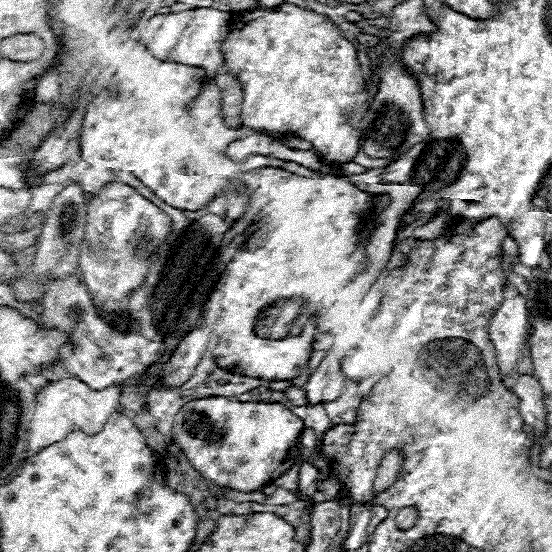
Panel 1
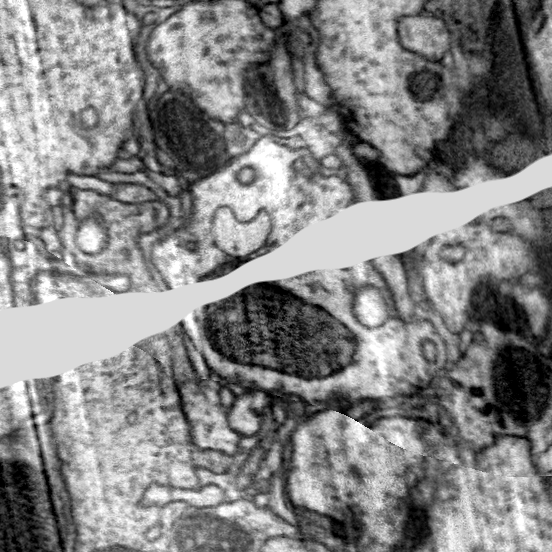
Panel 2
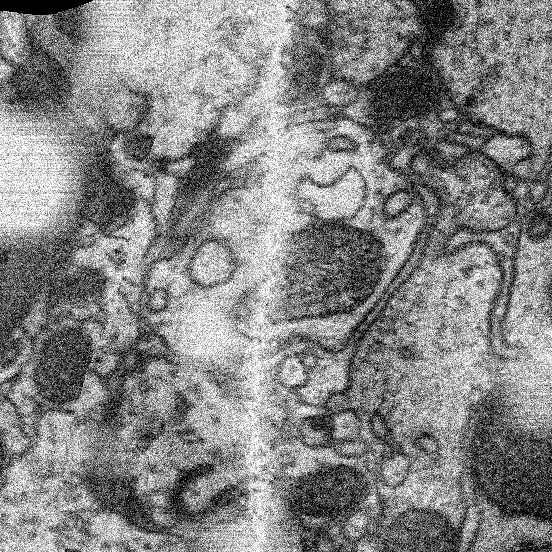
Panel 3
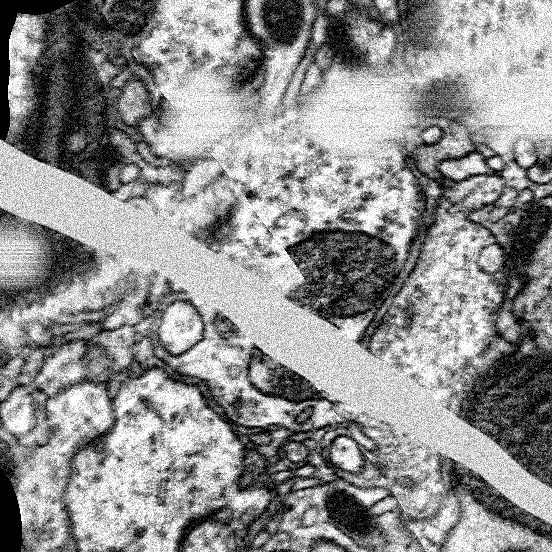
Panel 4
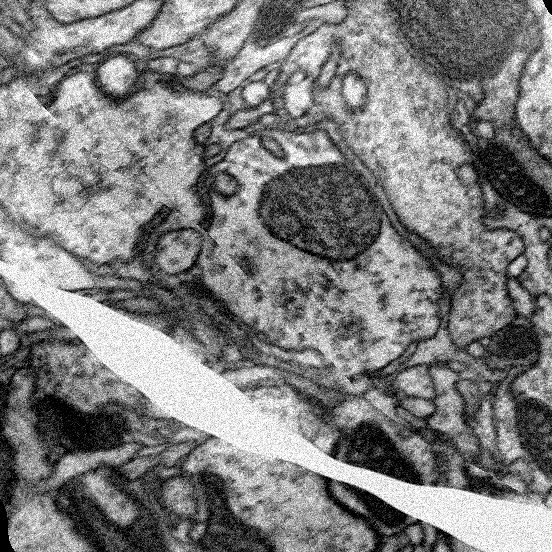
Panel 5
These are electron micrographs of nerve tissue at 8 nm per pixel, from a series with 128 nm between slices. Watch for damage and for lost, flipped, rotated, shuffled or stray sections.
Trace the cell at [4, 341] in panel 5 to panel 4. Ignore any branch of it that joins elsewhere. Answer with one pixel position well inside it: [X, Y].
[40, 337]

